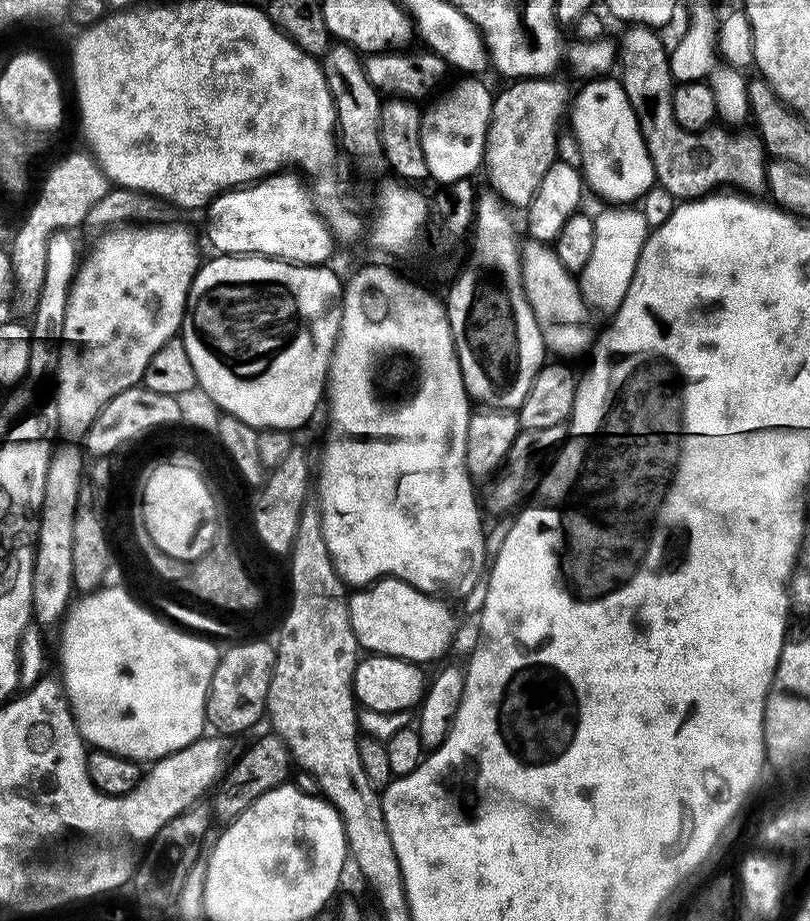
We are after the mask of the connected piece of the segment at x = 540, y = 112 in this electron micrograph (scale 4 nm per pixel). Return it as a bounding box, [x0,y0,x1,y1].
[484,78,570,205]

